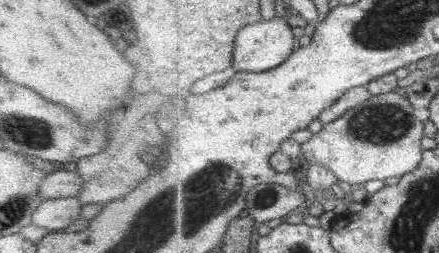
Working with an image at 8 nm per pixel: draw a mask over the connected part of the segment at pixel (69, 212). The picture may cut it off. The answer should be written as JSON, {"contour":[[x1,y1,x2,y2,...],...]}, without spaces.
{"contour":[[76,197,44,199,32,217,32,223,49,231,64,230,75,220,80,219,83,202]]}

